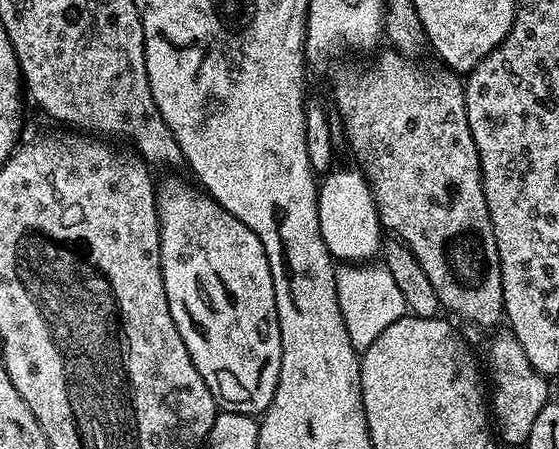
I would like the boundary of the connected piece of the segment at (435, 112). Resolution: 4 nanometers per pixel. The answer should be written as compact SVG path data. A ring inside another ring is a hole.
M388 50L377 60L370 76L364 76L361 72L349 68L337 76L337 85L333 88L333 100L345 119L345 134L349 138L349 144L357 155L356 163L360 171L369 181L369 187L373 189L373 198L377 202L377 212L381 215L381 227L389 228L394 237L400 240L411 250L411 254L418 259L420 266L426 272L428 281L434 286L438 295L440 307L446 312L454 312L461 320L474 320L481 328L493 328L497 323L502 323L505 314L503 302L503 274L499 266L499 250L495 246L495 230L491 226L491 214L487 210L487 202L483 194L483 182L481 181L481 163L475 146L475 138L471 138L471 126L467 126L467 110L465 109L465 85L458 73L448 70L440 70L432 76L424 72L417 65L416 59L402 55L396 50Z

